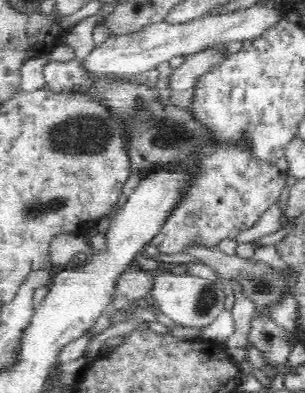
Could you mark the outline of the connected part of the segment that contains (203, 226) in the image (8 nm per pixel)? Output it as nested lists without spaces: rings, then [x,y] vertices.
[[[78,59],[50,61],[44,68],[44,80],[50,87],[57,86],[61,94],[88,96],[106,108],[111,120],[116,120],[126,146],[128,178],[169,168],[184,168],[188,172],[190,179],[182,188],[181,198],[172,204],[159,232],[149,242],[157,252],[179,254],[191,246],[215,249],[221,240],[235,239],[278,203],[287,180],[276,162],[255,157],[253,147],[247,143],[247,133],[236,141],[215,139],[211,127],[199,121],[189,107],[163,102],[155,87],[131,82],[131,77],[97,77]]]

